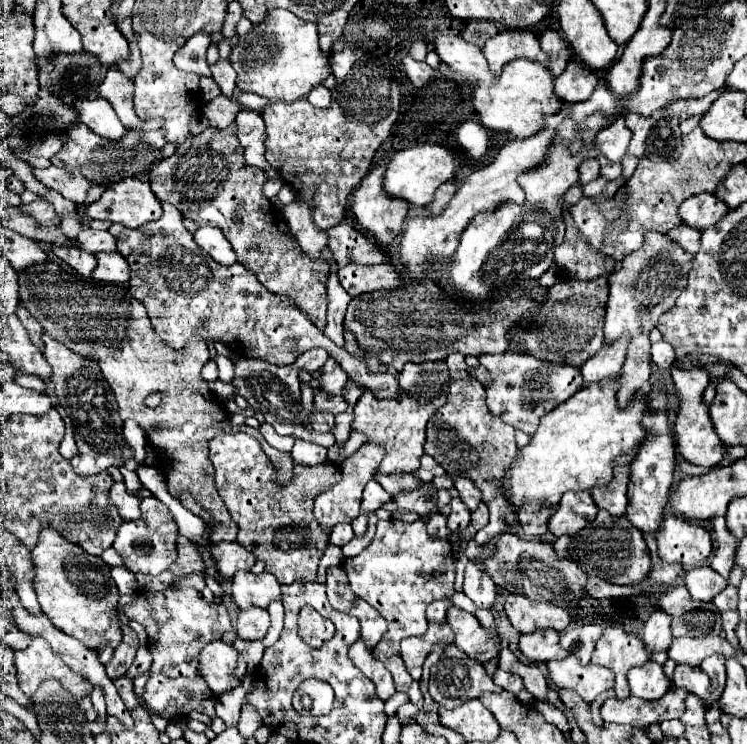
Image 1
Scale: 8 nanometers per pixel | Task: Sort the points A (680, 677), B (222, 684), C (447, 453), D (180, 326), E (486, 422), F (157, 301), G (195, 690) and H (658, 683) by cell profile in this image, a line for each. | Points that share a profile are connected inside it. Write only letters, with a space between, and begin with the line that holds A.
A
B
C E
D F
G
H

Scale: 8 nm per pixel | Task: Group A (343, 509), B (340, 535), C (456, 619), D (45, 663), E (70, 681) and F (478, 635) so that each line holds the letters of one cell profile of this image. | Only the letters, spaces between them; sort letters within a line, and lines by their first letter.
A
B
C F
D E

